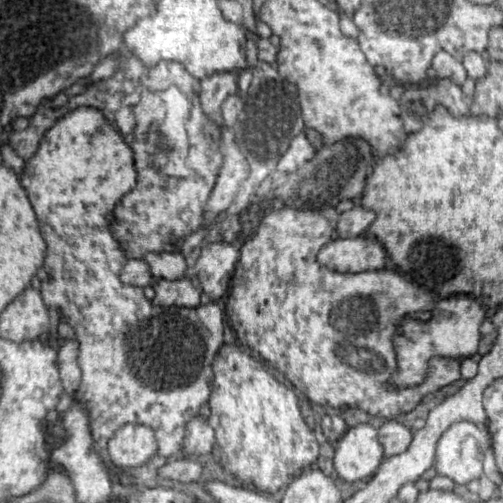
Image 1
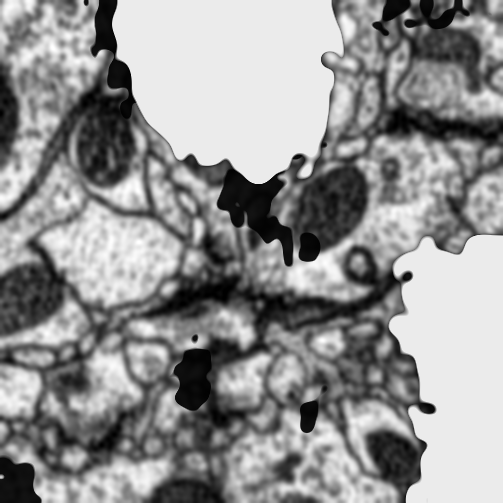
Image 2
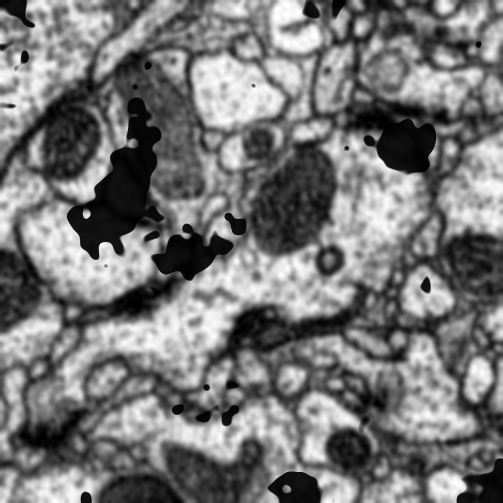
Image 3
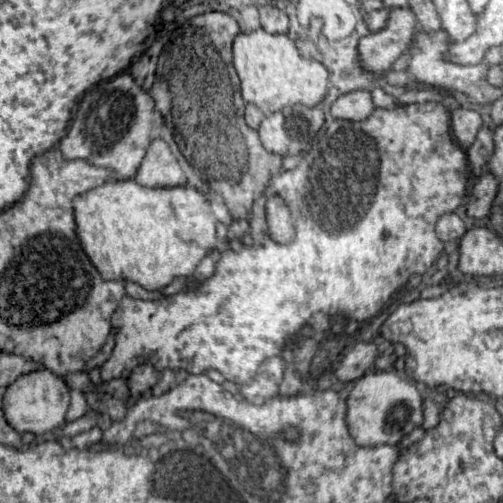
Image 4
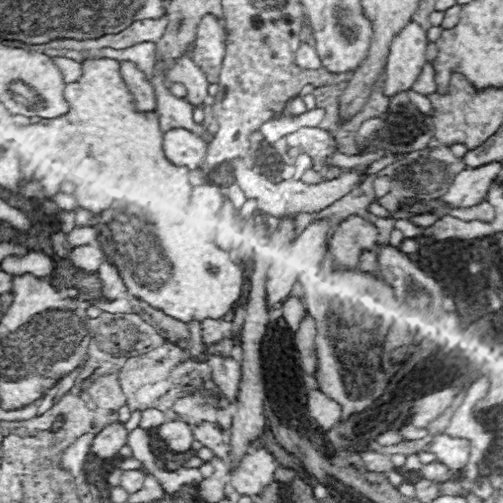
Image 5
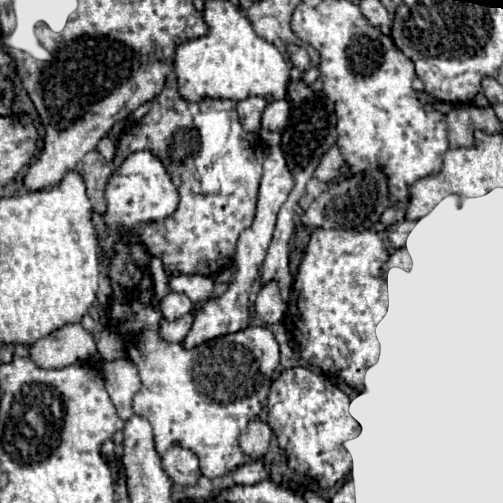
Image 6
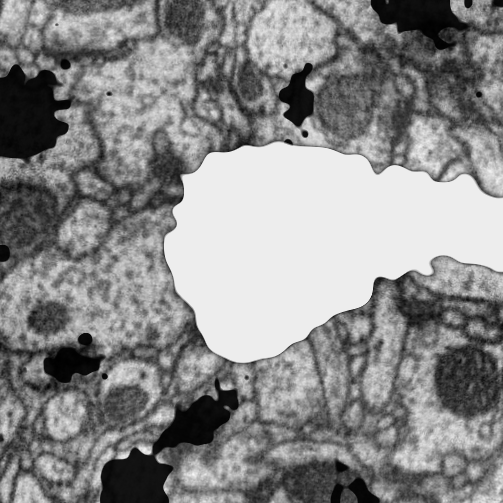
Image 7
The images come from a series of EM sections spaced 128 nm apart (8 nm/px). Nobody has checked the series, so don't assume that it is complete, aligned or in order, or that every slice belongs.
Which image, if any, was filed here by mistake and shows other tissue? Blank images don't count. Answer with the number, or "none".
5

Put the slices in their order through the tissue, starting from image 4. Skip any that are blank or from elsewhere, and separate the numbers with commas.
4, 3, 2, 7, 6, 1

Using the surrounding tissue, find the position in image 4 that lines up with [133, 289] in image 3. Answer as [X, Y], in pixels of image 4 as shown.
[177, 272]

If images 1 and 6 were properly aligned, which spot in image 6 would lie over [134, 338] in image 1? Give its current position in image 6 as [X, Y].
[179, 362]

